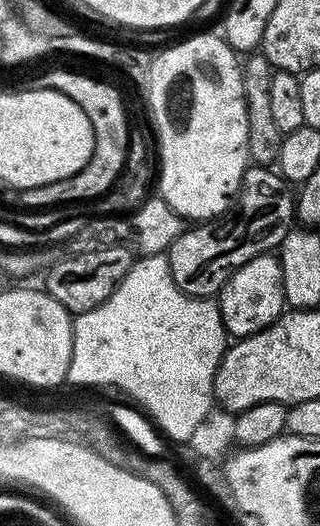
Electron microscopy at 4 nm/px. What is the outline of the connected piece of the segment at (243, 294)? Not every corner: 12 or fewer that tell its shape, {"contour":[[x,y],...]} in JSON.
{"contour":[[278,253],[241,264],[217,295],[232,339],[273,325],[287,306]]}

